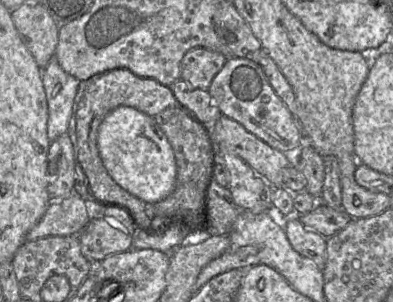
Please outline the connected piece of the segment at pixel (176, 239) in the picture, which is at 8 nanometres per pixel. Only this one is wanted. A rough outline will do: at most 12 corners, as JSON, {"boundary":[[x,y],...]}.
{"boundary":[[174,224],[162,234],[136,230],[131,249],[155,249],[171,253],[188,233]]}

